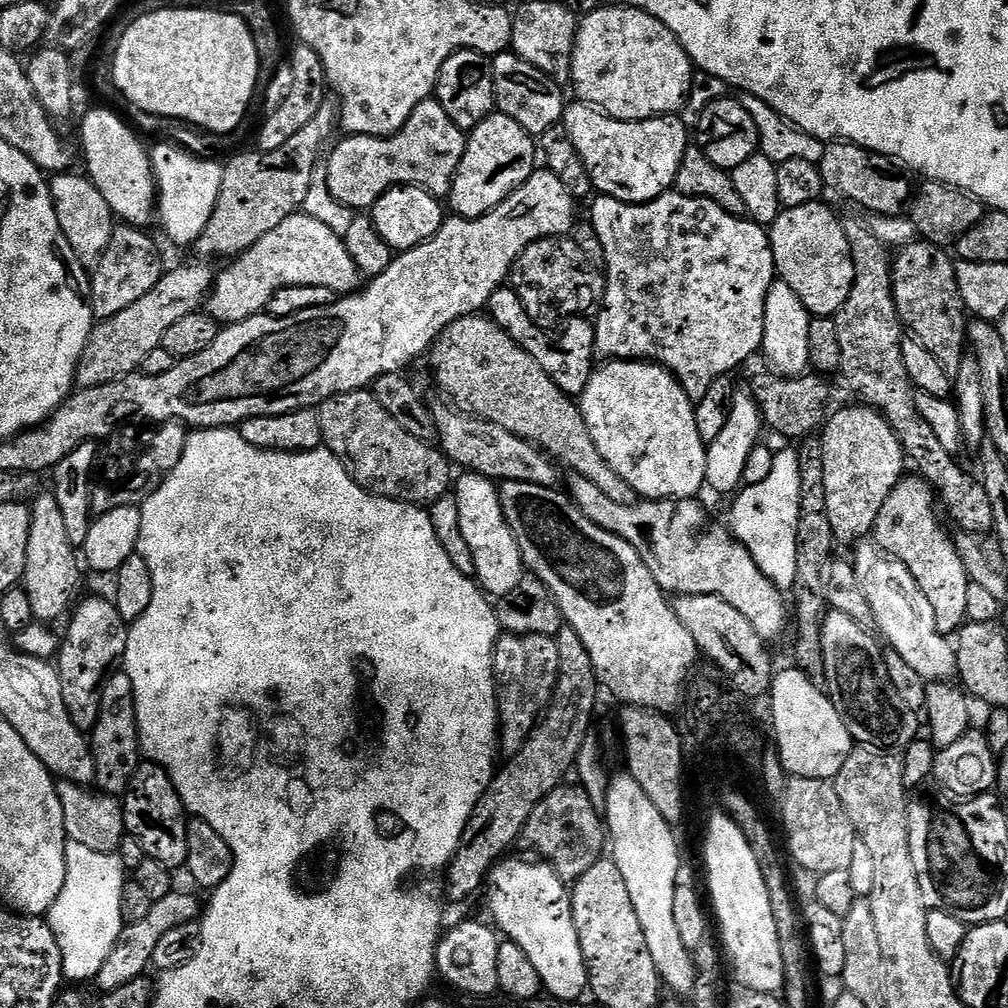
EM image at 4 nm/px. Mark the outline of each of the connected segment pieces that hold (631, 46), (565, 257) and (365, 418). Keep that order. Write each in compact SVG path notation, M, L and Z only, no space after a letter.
M601 6L594 11L587 13L579 21L576 30L576 45L572 51L572 70L570 73L570 85L576 91L575 99L577 101L590 104L593 108L599 108L607 116L614 117L615 120L652 120L656 116L670 116L679 113L684 105L688 102L688 96L692 92L694 79L694 65L686 50L680 45L680 39L666 27L661 20L654 18L650 13L643 12L640 8L607 8Z
M548 236L544 240L534 241L516 259L510 273L510 284L533 320L545 322L544 320L556 320L559 316L580 318L595 313L604 303L606 276L588 261L587 254L572 238Z
M371 391L339 393L319 405L318 411L322 418L323 447L329 448L339 460L343 460L345 468L352 473L357 484L362 485L372 495L417 506L431 506L443 496L449 495L454 484L454 468L448 457L429 441L414 438L414 434L406 431L400 421L380 405Z

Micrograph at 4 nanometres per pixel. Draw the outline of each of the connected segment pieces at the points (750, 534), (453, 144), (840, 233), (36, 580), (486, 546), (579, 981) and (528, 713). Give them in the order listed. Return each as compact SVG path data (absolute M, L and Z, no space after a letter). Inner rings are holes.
M791 446L775 453L770 474L757 485L741 487L732 504L732 535L750 552L762 574L781 590L790 590L796 581L801 490L800 453Z
M435 98L422 101L410 114L410 118L403 124L399 132L392 136L350 136L345 135L344 141L328 156L328 192L340 204L345 204L352 210L368 210L378 202L386 190L402 184L413 184L416 188L425 188L437 198L447 197L452 191L452 180L456 176L458 166L462 162L462 154L468 145L468 137L450 122L450 114L442 110L442 106Z
M824 202L810 203L797 208L785 208L780 217L770 225L772 253L779 279L788 284L794 294L806 306L806 310L816 318L832 318L848 300L852 283L856 277L856 264L852 261L850 242L844 233L841 217L836 217Z
M41 491L31 501L32 518L30 520L30 538L26 544L26 570L22 587L30 598L36 620L53 622L64 611L67 613L77 599L76 591L80 588L80 568L82 560L73 536L66 530L66 521L62 518L62 506L58 506L51 491ZM69 607L69 608L68 608ZM68 608L68 609L67 609Z
M465 471L464 477L454 484L454 495L458 502L458 522L462 530L462 538L466 538L466 546L470 546L470 554L474 558L475 579L481 589L489 597L503 598L518 586L518 582L526 574L524 560L520 557L520 547L512 527L506 522L500 489L486 476L476 472Z
M505 858L492 869L486 881L491 923L507 939L526 950L542 978L547 995L579 1001L583 992L589 991L590 981L588 963L584 960L578 930L574 926L569 885L557 876L551 864L531 859Z
M526 634L525 636L501 635L496 642L494 666L496 675L496 703L500 705L500 739L499 747L505 757L515 756L518 750L528 741L528 735L536 729L542 713L552 702L552 695L558 682L558 646L551 636Z

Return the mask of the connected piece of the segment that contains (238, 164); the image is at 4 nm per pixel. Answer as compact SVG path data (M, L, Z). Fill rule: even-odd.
M326 106L314 114L314 122L310 126L298 130L286 146L278 146L278 150L262 152L244 152L236 156L232 161L224 164L224 177L222 178L222 190L218 194L218 202L214 214L210 214L210 222L206 224L206 230L196 239L194 245L195 255L200 258L212 258L208 256L228 256L235 258L246 249L252 248L258 238L266 238L270 230L282 226L286 218L297 215L300 208L308 200L308 191L312 188L312 175L316 172L316 159L320 156L320 144L324 144L332 136L332 131L338 128L338 112L335 107Z

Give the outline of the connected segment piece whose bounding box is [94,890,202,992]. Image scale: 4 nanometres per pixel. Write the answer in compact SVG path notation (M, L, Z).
M173 890L166 894L166 898L154 900L150 906L150 914L146 918L138 918L131 921L125 927L124 932L117 940L117 944L110 951L110 956L103 963L101 972L94 979L95 986L100 992L113 992L114 990L126 986L130 982L141 979L144 972L150 968L154 958L154 950L158 946L158 938L166 934L166 930L174 930L174 926L182 926L199 921L202 916L202 900L196 896L191 896L188 892Z

